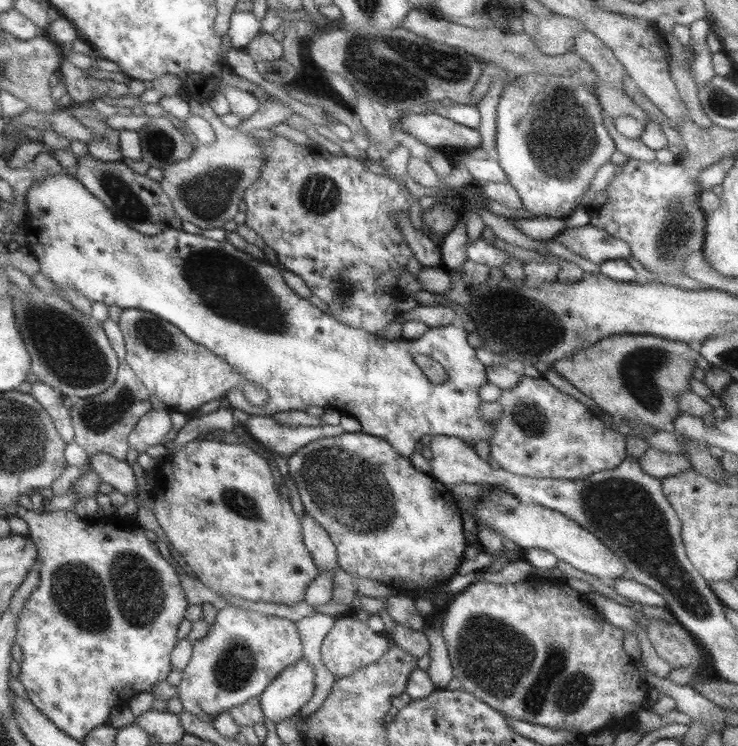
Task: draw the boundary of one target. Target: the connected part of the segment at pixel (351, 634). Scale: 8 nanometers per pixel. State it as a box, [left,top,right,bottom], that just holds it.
[322,615,390,680]

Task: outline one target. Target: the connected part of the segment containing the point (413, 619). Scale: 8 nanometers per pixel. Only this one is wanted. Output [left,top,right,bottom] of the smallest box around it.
[386,593,427,631]

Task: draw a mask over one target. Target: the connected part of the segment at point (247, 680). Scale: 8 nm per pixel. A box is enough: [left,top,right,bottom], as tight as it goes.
[176,604,303,722]

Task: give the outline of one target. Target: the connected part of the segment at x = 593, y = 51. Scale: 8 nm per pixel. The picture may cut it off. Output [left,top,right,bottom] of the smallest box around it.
[574,29,648,121]

